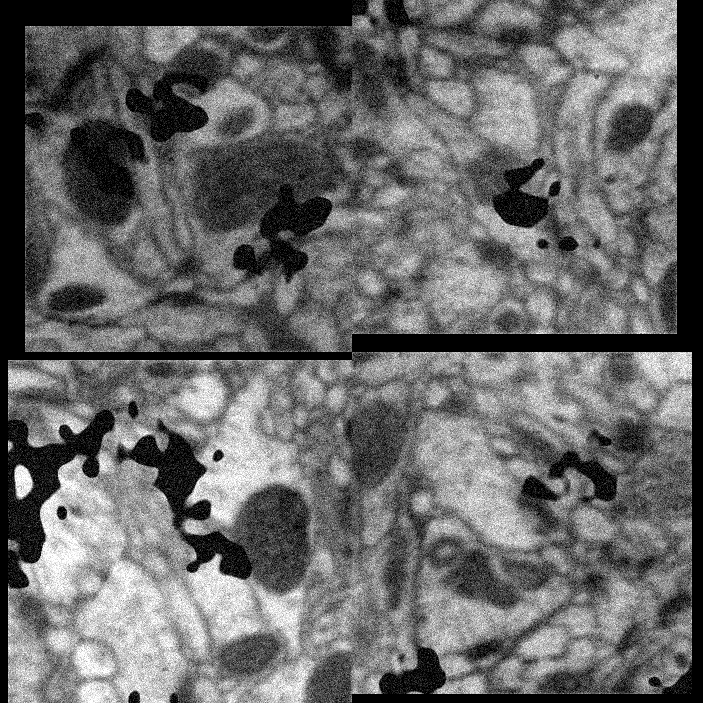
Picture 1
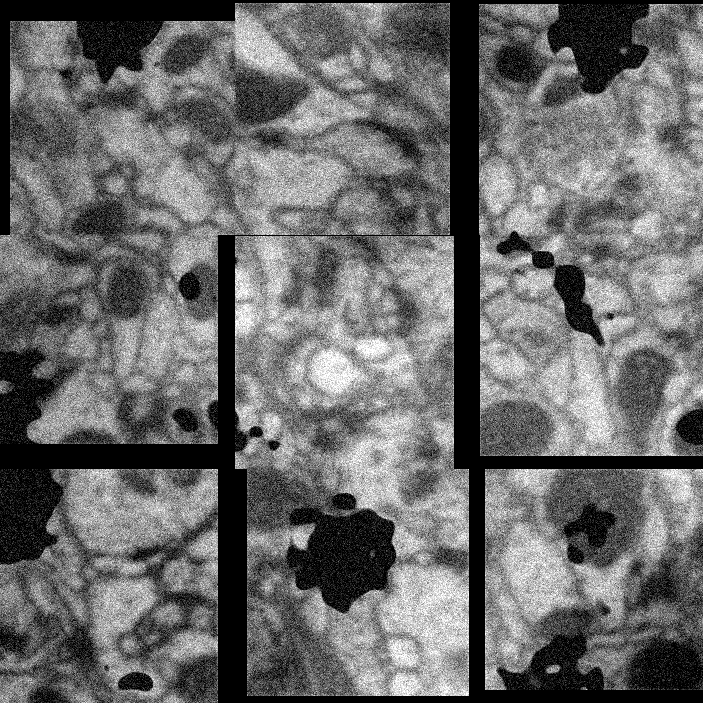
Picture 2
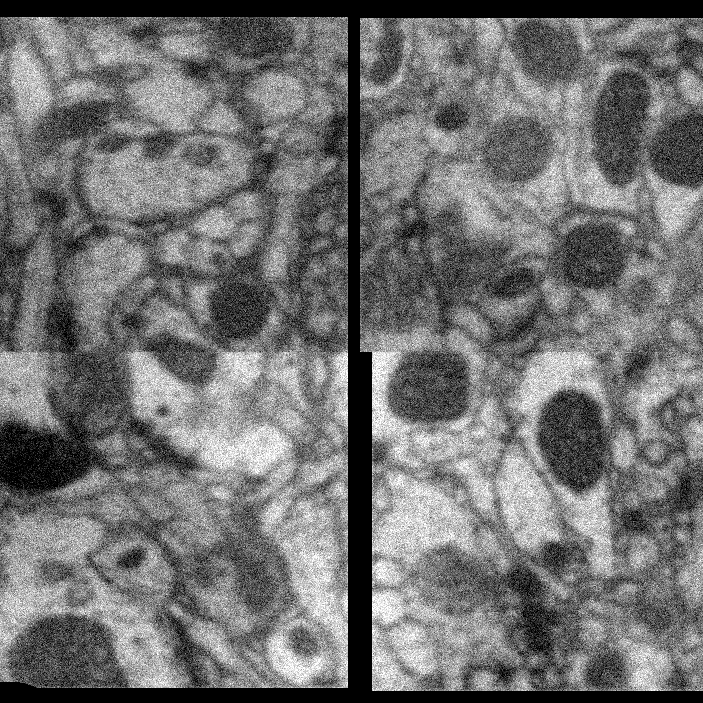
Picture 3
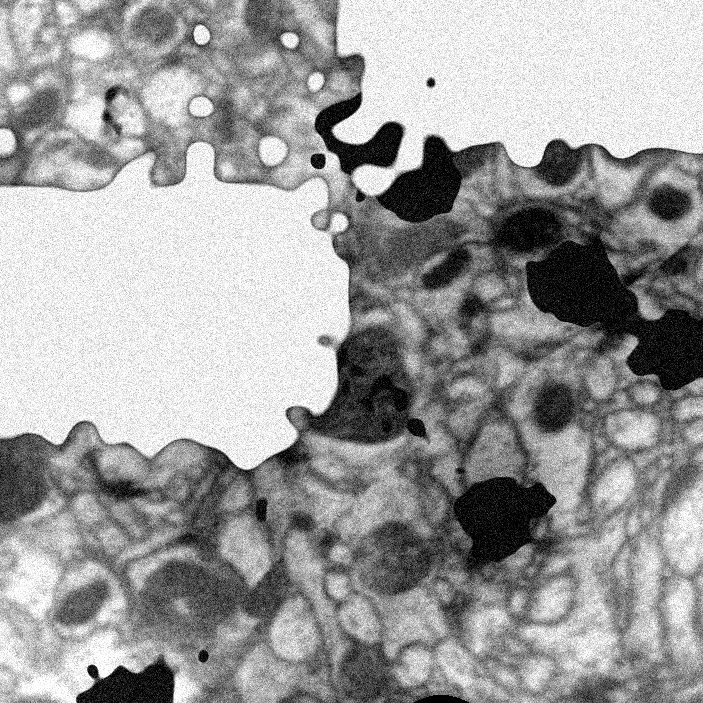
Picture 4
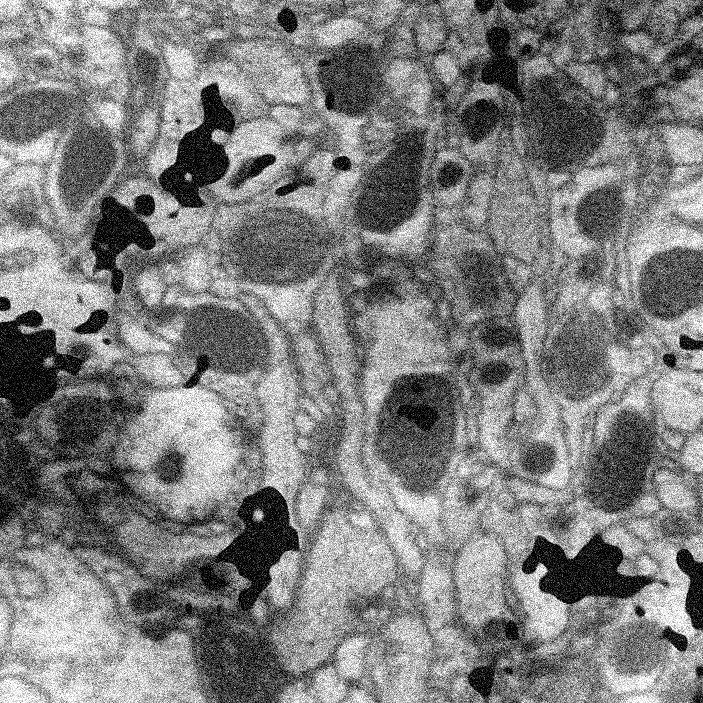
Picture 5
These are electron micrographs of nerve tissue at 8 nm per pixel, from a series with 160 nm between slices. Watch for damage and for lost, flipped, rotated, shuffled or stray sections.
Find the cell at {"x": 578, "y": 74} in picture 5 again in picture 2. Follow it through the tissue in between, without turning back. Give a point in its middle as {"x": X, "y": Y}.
{"x": 603, "y": 296}

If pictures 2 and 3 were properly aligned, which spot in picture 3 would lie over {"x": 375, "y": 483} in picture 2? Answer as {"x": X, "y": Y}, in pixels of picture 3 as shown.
{"x": 381, "y": 392}

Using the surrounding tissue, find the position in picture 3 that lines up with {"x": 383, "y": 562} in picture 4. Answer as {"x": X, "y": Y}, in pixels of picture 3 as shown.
{"x": 439, "y": 584}

